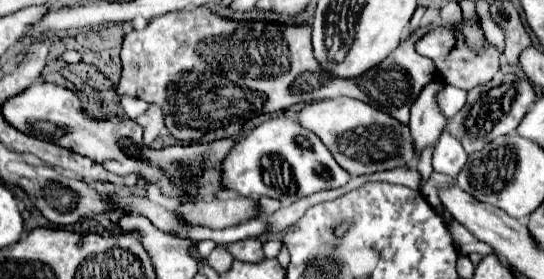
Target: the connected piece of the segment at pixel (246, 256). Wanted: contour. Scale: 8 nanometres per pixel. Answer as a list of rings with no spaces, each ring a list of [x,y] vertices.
[[[249,238],[249,240],[243,240],[243,242],[225,244],[225,248],[231,252],[231,256],[235,260],[243,260],[243,262],[259,262],[259,260],[263,260],[261,240],[255,240],[255,238]]]

